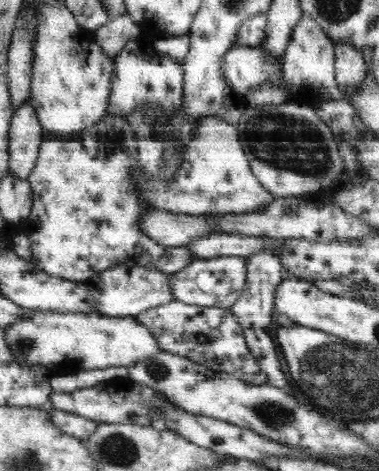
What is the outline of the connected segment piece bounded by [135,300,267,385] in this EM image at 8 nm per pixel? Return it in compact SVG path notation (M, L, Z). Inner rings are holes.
M172 302L145 310L135 316L138 323L145 325L148 331L157 338L162 351L170 351L192 362L215 371L227 372L250 384L266 384L266 373L262 373L260 365L250 353L248 343L239 326L236 315L231 309L214 306L196 306Z

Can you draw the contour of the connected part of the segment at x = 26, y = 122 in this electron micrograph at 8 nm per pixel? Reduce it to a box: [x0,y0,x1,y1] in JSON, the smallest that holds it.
[9,100,42,181]

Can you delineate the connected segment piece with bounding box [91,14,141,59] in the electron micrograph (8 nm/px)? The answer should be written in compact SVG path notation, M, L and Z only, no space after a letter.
M127 14L108 21L93 32L92 44L102 49L110 59L115 59L124 46L140 40L141 27Z

